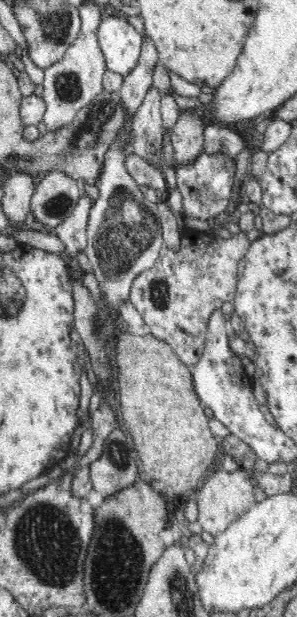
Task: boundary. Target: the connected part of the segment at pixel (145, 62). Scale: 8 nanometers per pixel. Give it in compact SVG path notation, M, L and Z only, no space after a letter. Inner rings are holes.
M150 36L142 40L141 56L139 62L135 64L135 68L124 77L122 87L120 88L120 97L124 108L126 108L126 116L128 120L133 121L135 112L139 110L139 106L143 104L147 90L152 86L153 68L158 64L158 52L152 43Z

